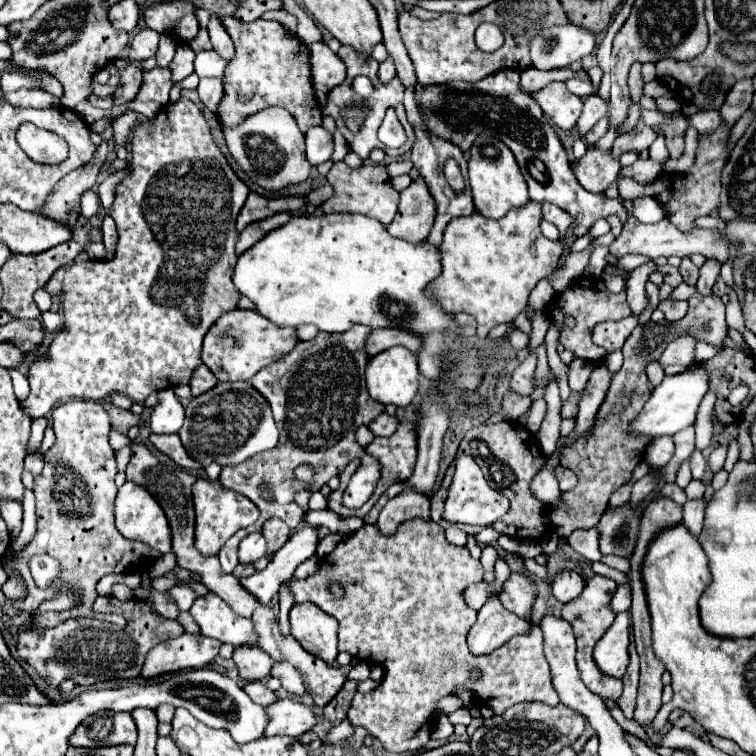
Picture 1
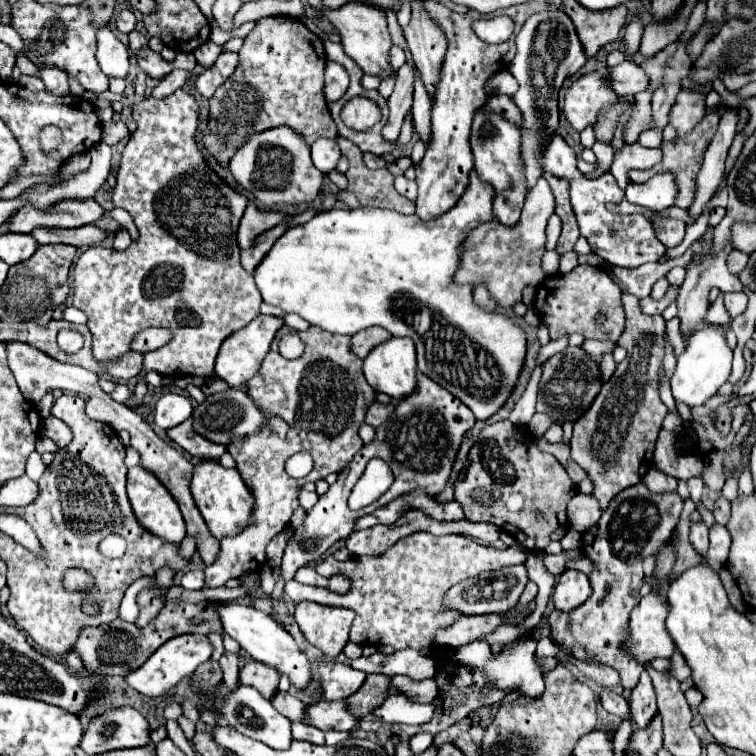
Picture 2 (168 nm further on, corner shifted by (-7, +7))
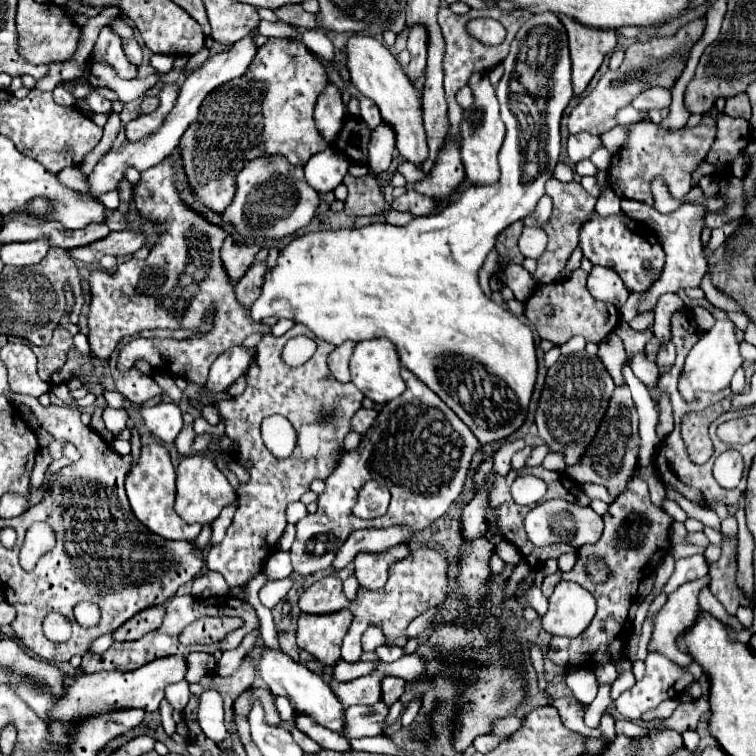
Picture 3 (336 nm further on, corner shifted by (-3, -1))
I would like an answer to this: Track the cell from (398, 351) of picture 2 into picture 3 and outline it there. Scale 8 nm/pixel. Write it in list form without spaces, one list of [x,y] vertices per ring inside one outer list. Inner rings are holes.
[[[367,339],[367,341],[359,341],[353,349],[351,361],[349,361],[349,371],[351,371],[351,383],[371,401],[375,403],[387,403],[395,397],[399,397],[405,391],[405,383],[399,375],[401,371],[401,363],[399,363],[399,355],[395,353],[395,345],[391,345],[391,341],[387,339]]]

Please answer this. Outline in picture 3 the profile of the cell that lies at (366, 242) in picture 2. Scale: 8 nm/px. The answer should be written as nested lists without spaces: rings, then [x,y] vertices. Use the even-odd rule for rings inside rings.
[[[543,13],[543,15],[533,15],[529,17],[523,27],[519,29],[519,33],[515,35],[513,43],[511,43],[511,49],[509,49],[509,55],[505,57],[503,61],[503,67],[505,67],[505,73],[497,85],[497,99],[499,99],[499,105],[501,105],[501,119],[507,127],[507,135],[505,135],[505,141],[503,141],[503,149],[499,151],[499,165],[501,165],[501,177],[497,183],[493,185],[477,185],[477,187],[469,187],[463,191],[463,195],[455,201],[451,201],[447,207],[443,207],[439,213],[433,213],[431,217],[415,217],[413,221],[409,221],[407,225],[403,227],[395,227],[395,225],[389,225],[389,223],[373,223],[373,225],[367,225],[367,227],[361,227],[361,229],[339,229],[339,231],[317,231],[317,233],[305,233],[303,237],[297,237],[293,239],[279,255],[277,259],[277,265],[275,269],[271,269],[267,275],[265,275],[265,285],[263,285],[263,291],[261,291],[261,297],[253,303],[253,307],[249,309],[249,317],[253,321],[261,321],[265,317],[287,317],[295,323],[303,323],[307,325],[319,339],[325,339],[325,341],[331,341],[333,345],[339,345],[347,339],[351,341],[363,341],[363,339],[373,339],[373,337],[385,337],[389,339],[395,347],[397,347],[397,353],[401,357],[401,365],[405,365],[411,373],[415,373],[429,389],[433,389],[455,413],[457,417],[461,417],[461,421],[465,425],[469,425],[469,429],[475,433],[475,437],[479,439],[481,445],[487,445],[487,443],[493,443],[493,441],[499,441],[499,439],[507,439],[509,435],[513,435],[527,419],[527,411],[529,411],[529,401],[531,401],[531,395],[533,395],[533,389],[535,389],[535,381],[537,381],[537,353],[535,353],[535,341],[533,341],[533,331],[529,329],[529,325],[525,325],[519,317],[515,317],[509,309],[498,305],[495,301],[491,301],[479,287],[477,283],[477,271],[481,269],[487,253],[495,247],[495,241],[497,241],[497,235],[507,229],[511,223],[527,217],[537,201],[545,195],[545,181],[551,177],[557,161],[559,161],[559,151],[561,151],[561,137],[559,137],[559,125],[561,125],[561,117],[563,117],[563,111],[565,107],[569,105],[571,97],[573,97],[573,91],[571,91],[571,59],[569,59],[569,47],[567,47],[567,33],[565,33],[565,27],[563,23],[559,21],[559,17],[555,13]],[[529,153],[533,153],[533,161],[529,157]],[[469,397],[479,397],[479,401],[475,403],[473,399]],[[471,401],[471,403],[469,403]],[[475,411],[481,411],[483,413],[483,421],[487,423],[487,429],[479,429],[473,421],[475,417]]]

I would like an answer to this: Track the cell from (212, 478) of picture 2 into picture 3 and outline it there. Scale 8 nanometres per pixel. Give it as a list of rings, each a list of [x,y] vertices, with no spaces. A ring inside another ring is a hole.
[[[187,455],[181,457],[181,463],[177,467],[177,501],[175,501],[175,511],[185,523],[213,523],[221,509],[235,499],[235,491],[229,485],[227,477],[215,467],[215,461],[205,455]]]

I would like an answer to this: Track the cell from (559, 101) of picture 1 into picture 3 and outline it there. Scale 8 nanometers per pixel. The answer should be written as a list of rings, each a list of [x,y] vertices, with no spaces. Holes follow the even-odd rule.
[[[703,17],[697,21],[681,27],[673,37],[661,37],[661,39],[651,39],[649,43],[633,43],[625,51],[625,59],[621,63],[621,69],[617,71],[607,71],[597,87],[581,99],[579,105],[569,115],[569,133],[581,133],[587,131],[591,135],[603,135],[611,131],[615,123],[615,115],[621,107],[629,105],[641,91],[649,87],[665,87],[671,89],[675,81],[681,77],[685,69],[685,61],[689,59],[691,47],[701,39],[703,35]]]

